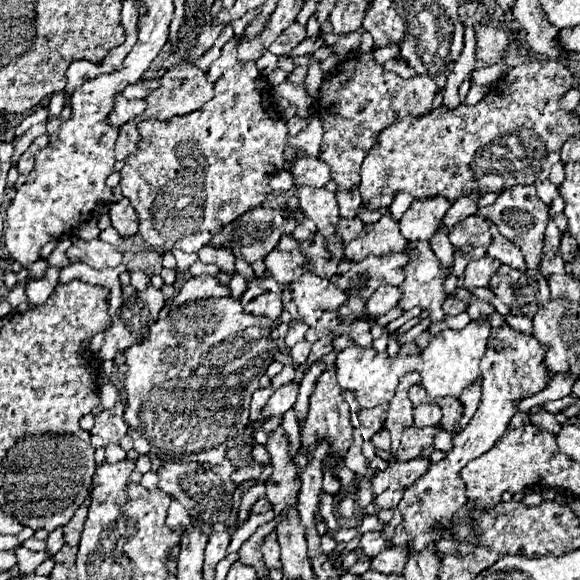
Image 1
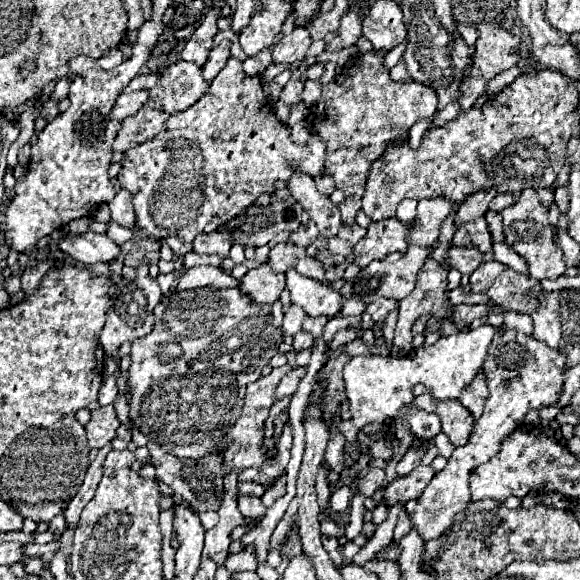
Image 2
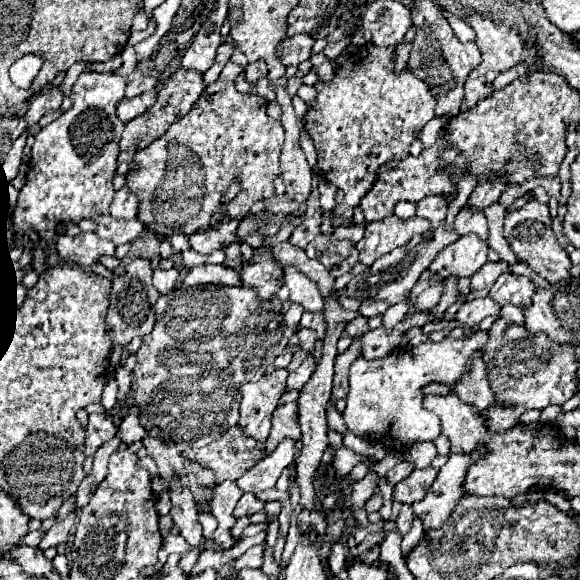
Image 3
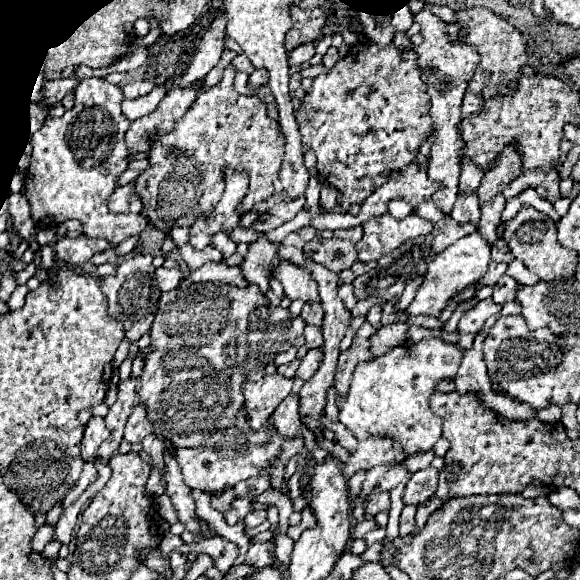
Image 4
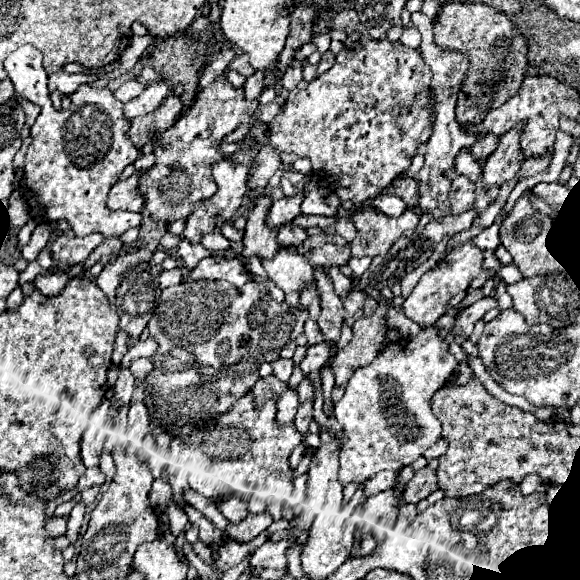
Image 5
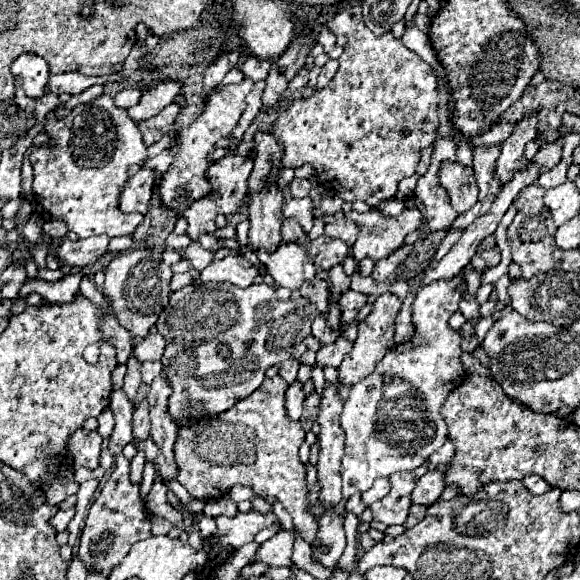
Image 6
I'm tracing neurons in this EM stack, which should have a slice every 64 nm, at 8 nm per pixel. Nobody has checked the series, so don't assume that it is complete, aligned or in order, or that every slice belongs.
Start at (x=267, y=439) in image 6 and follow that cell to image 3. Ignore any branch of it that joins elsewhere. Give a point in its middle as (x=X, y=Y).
(x=233, y=454)

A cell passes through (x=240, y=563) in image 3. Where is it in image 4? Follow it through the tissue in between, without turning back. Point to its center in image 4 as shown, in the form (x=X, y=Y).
(x=259, y=556)

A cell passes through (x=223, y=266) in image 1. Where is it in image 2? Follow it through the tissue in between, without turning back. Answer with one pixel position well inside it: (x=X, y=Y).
(x=217, y=243)

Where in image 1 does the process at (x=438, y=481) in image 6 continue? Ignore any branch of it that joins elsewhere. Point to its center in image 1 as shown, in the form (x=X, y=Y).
(x=400, y=475)

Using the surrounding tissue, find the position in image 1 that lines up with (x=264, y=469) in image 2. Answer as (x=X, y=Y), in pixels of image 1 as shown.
(x=267, y=477)

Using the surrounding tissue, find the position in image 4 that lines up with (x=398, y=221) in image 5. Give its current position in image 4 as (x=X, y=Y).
(x=402, y=223)

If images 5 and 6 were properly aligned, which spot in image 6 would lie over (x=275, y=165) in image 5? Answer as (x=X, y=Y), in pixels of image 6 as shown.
(x=279, y=167)

